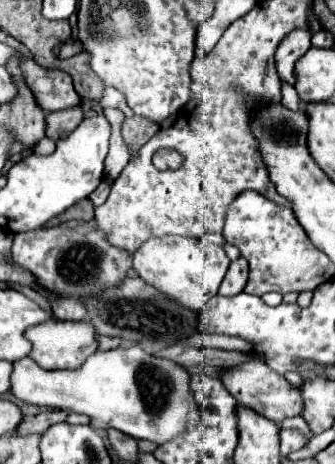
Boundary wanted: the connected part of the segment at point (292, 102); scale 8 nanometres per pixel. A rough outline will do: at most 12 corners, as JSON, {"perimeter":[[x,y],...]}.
{"perimeter":[[283,85],[283,107],[299,111],[301,99],[297,91]]}

